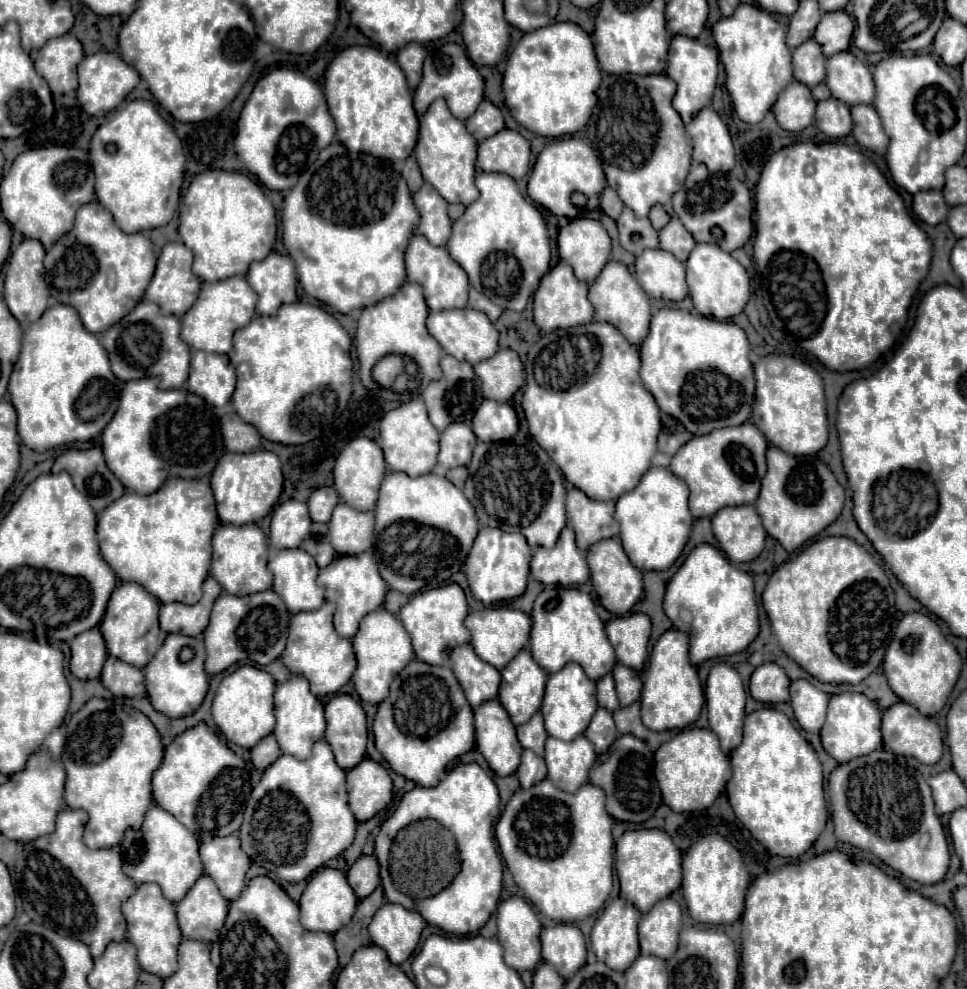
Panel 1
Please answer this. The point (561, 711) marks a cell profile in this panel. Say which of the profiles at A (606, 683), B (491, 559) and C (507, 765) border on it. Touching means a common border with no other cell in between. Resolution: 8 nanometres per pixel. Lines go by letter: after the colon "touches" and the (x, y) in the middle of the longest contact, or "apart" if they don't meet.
A: touches (596, 693)
B: apart
C: apart

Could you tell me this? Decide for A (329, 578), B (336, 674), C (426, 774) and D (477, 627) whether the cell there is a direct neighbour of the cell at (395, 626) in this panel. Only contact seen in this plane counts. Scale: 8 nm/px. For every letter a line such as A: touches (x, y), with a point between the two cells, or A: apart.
A: touches (364, 617)
B: touches (355, 659)
C: touches (393, 680)
D: apart

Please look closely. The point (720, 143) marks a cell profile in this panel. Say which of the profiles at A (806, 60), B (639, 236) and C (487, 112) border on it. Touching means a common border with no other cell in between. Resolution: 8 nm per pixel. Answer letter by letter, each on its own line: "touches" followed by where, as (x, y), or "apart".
A: apart
B: apart
C: apart

